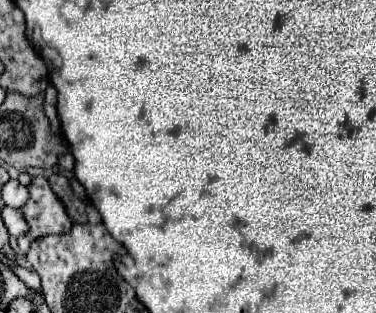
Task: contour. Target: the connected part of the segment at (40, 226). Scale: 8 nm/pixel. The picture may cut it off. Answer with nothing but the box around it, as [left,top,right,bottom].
[17,178,73,254]

